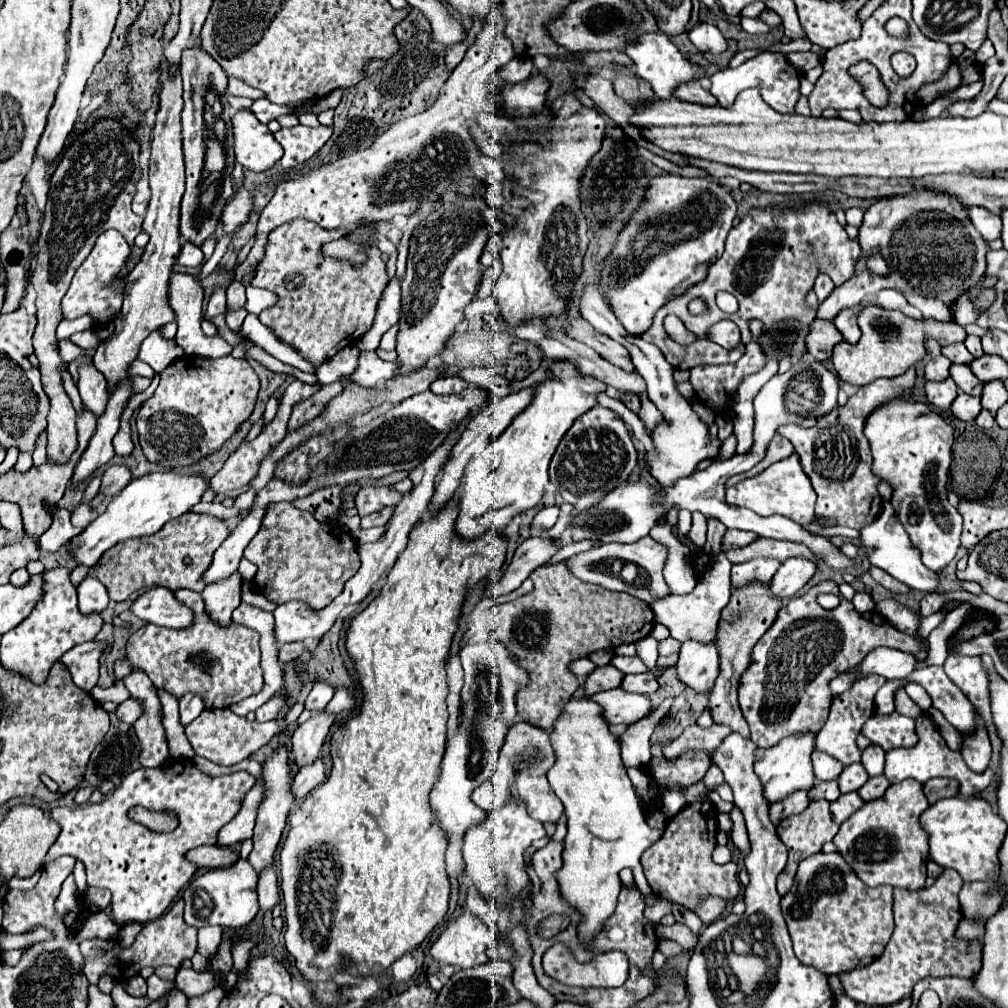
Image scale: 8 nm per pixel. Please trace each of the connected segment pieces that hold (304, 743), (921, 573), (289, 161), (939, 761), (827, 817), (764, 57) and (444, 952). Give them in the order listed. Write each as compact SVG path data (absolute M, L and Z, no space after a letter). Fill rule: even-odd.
M320 711L312 715L306 723L296 727L290 739L290 757L292 757L294 769L312 765L318 759L322 743L332 723L334 723L334 715L326 715L324 711Z
M884 503L882 513L876 517L876 521L860 531L860 539L866 545L866 557L870 559L872 565L884 569L886 573L890 573L898 581L910 585L910 589L938 591L938 583L940 583L938 573L934 573L922 565L920 551L910 543L908 533L902 529L900 521L894 517L894 509L890 503Z
M296 125L290 129L276 131L274 137L284 149L280 165L288 169L308 161L330 139L330 135L332 135L332 127L326 127L326 125L320 125L316 129Z
M926 713L916 717L916 735L918 735L918 743L910 749L894 749L886 753L886 767L884 767L884 775L890 783L900 783L904 779L916 779L920 783L934 779L934 777L948 777L948 779L956 779L960 789L958 795L960 797L972 797L978 795L980 791L984 791L990 781L994 779L994 769L988 767L984 773L974 773L972 769L968 769L968 765L962 761L962 755L958 751L952 751L946 741L942 741L942 735L938 733L934 721L930 717L926 717Z
M818 799L818 801L810 801L810 805L800 813L800 815L794 815L786 821L782 821L784 825L778 827L778 833L780 833L780 839L782 843L786 845L788 849L788 865L784 867L784 871L780 873L778 877L778 885L784 885L784 891L780 889L780 895L784 895L792 883L794 883L794 875L796 875L796 869L798 869L798 861L808 857L808 855L814 855L820 851L822 843L826 841L832 841L834 833L838 831L838 825L832 821L832 815L830 815L830 809L828 809L828 801L826 799Z
M762 51L756 57L744 61L740 67L736 69L728 69L728 71L718 71L714 75L710 75L710 93L718 99L720 105L730 107L734 103L734 99L738 97L740 91L744 89L752 89L758 87L764 95L764 101L780 111L780 113L794 113L796 101L800 99L800 77L802 73L786 59L784 53L772 53L772 51Z
M464 913L440 933L440 937L430 947L430 955L438 963L446 963L458 969L470 969L488 961L488 951L494 943L496 943L496 935L478 917L474 917L472 913Z

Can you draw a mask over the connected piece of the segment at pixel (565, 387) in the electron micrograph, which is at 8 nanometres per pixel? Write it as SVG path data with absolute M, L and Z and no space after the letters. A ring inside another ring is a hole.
M552 363L552 373L554 379L546 379L538 385L534 401L528 405L528 409L524 409L510 425L510 429L506 429L506 433L498 435L494 441L490 441L490 445L474 455L470 459L470 463L464 469L462 475L462 485L460 485L460 505L458 505L458 519L456 519L456 535L472 541L476 537L482 537L486 531L496 529L496 531L504 531L506 525L512 521L514 515L524 513L528 509L534 509L542 497L544 497L544 489L548 485L548 465L550 459L556 451L556 445L560 443L562 435L570 429L570 425L588 409L592 409L596 405L596 393L604 391L606 385L600 383L598 379L592 377L580 377L580 373L566 363Z

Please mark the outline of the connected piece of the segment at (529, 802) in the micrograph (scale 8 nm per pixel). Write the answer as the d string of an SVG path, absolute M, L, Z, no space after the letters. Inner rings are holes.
M518 721L516 725L510 727L504 747L500 751L500 759L498 759L498 767L494 771L494 775L490 777L490 781L486 781L484 785L480 785L474 793L472 799L478 807L490 811L496 811L512 801L516 801L518 805L526 805L528 815L540 823L552 821L556 823L562 817L562 803L558 801L558 797L554 795L554 791L548 785L546 773L548 769L554 765L554 749L550 743L550 731L536 727L528 721Z

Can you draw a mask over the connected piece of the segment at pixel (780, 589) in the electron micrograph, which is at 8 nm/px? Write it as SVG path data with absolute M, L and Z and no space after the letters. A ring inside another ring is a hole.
M792 557L790 561L784 561L776 575L770 579L770 593L776 599L790 599L794 597L816 573L816 565L812 561Z

